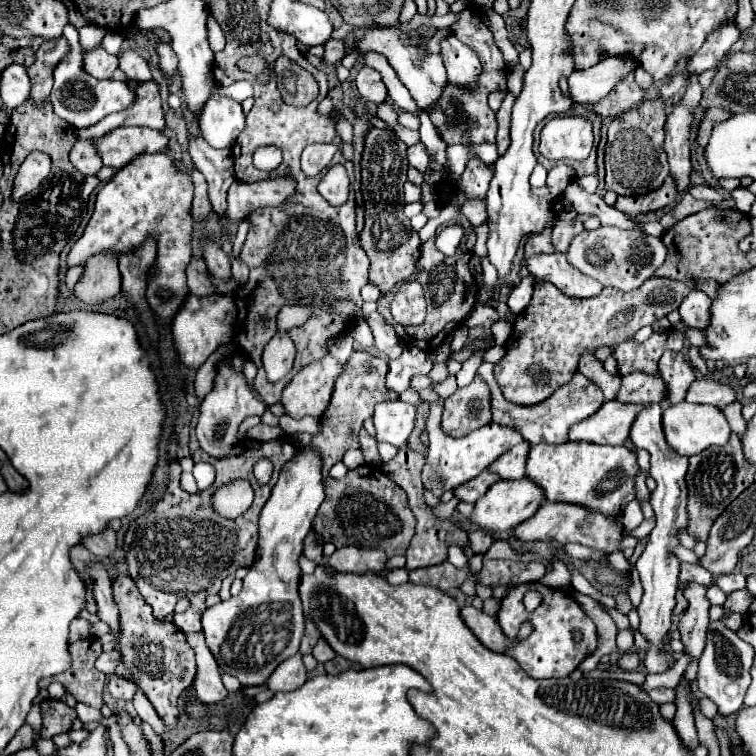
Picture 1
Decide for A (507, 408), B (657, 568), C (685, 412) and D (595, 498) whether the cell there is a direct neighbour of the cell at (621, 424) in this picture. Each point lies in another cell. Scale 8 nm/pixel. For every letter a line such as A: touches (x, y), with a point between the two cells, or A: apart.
A: touches (582, 420)
B: touches (632, 424)
C: apart
D: touches (597, 443)

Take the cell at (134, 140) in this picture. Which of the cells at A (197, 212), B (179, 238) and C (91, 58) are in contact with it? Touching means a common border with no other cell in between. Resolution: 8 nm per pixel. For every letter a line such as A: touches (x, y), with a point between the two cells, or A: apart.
A: apart
B: touches (140, 155)
C: apart

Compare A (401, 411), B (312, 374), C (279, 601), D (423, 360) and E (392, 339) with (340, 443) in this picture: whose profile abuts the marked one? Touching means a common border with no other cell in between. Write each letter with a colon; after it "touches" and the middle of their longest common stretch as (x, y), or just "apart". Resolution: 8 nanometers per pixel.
A: touches (381, 401)
B: touches (332, 391)
C: touches (321, 459)
D: touches (385, 379)
E: touches (381, 355)

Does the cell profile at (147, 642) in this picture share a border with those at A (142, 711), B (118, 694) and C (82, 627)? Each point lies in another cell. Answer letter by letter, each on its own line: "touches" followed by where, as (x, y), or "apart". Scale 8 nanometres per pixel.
A: touches (153, 707)
B: touches (135, 683)
C: apart

